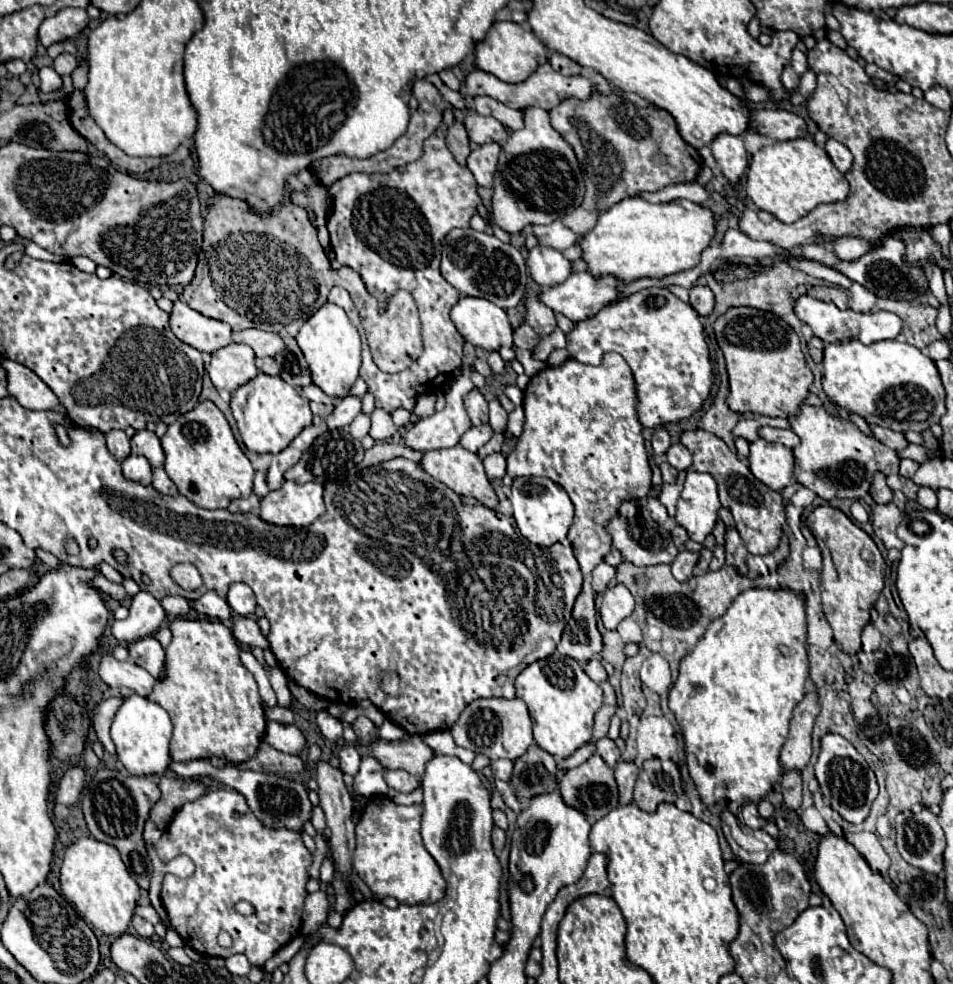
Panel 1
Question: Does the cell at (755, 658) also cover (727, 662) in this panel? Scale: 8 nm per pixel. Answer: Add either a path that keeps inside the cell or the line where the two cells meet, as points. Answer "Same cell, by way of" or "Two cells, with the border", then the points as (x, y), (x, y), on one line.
Same cell, by way of (741, 668)

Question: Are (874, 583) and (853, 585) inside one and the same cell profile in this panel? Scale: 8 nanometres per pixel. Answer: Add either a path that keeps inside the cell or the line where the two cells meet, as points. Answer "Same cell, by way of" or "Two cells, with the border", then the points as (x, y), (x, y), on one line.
Same cell, by way of (864, 585)

